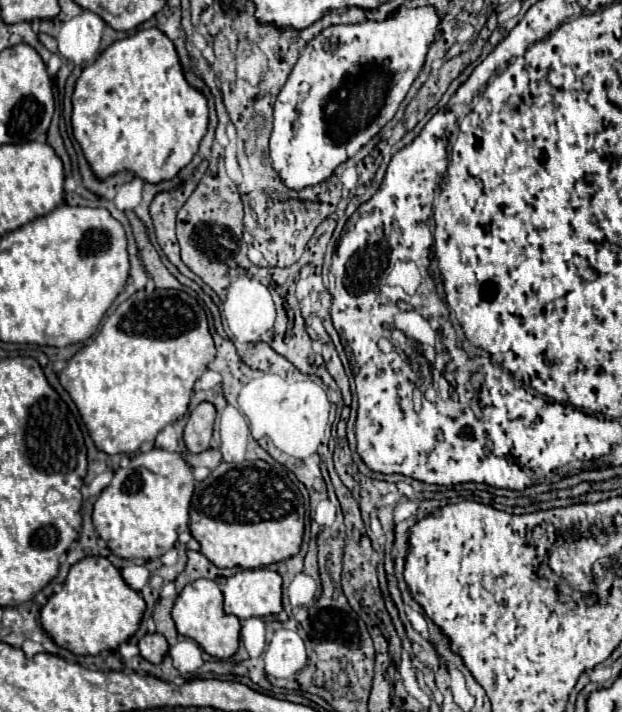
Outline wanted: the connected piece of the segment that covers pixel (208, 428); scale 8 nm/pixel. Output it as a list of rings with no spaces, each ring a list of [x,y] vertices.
[[[202,402],[190,412],[188,424],[184,428],[184,442],[190,452],[198,454],[210,448],[214,418],[216,418],[216,410],[210,402]]]

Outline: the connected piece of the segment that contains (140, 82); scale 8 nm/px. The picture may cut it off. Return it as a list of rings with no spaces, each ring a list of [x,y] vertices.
[[[150,28],[150,30],[140,30],[136,32],[134,36],[128,36],[128,38],[122,38],[122,40],[116,40],[112,42],[98,58],[94,64],[86,66],[76,82],[76,88],[74,88],[74,94],[72,94],[72,130],[74,130],[74,138],[80,142],[82,150],[84,150],[84,156],[90,164],[90,168],[94,170],[94,174],[98,178],[108,178],[120,170],[130,170],[134,172],[136,176],[142,176],[142,180],[146,182],[152,182],[152,184],[158,184],[162,180],[170,180],[174,178],[190,160],[192,156],[198,152],[198,146],[200,146],[200,140],[204,138],[206,134],[206,126],[208,126],[208,96],[196,88],[192,88],[184,76],[184,70],[182,70],[182,64],[180,64],[180,58],[178,58],[178,52],[176,52],[176,46],[174,42],[158,28]]]

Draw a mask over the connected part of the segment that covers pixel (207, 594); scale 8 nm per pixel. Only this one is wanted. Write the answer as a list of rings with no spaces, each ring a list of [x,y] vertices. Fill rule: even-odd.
[[[200,578],[200,580],[184,586],[180,596],[176,598],[172,616],[174,616],[178,632],[182,636],[196,640],[206,654],[220,658],[220,660],[226,660],[236,654],[238,644],[240,644],[240,620],[236,616],[228,616],[224,612],[222,590],[214,580]]]

